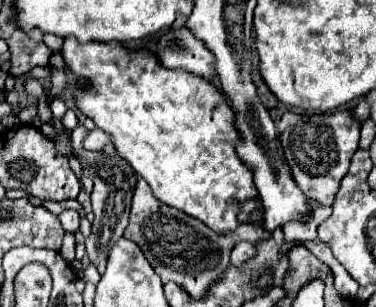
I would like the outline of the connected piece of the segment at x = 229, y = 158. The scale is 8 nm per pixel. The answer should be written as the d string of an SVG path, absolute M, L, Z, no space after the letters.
M66 37L66 39L64 39L64 47L62 47L62 57L64 57L66 65L76 73L78 79L86 79L86 81L90 83L90 89L86 89L86 91L74 91L74 97L76 97L76 101L78 101L80 111L82 111L86 117L94 119L94 123L96 123L102 131L106 131L108 135L112 135L112 141L114 141L116 151L132 165L132 169L134 169L138 175L142 175L142 177L146 179L146 183L150 185L152 193L154 193L162 203L166 203L166 205L170 205L170 207L176 207L176 209L184 211L186 215L194 217L194 219L200 219L206 227L210 227L210 229L216 231L216 233L228 233L228 231L234 231L238 225L242 225L242 221L238 219L238 215L240 215L240 205L242 205L244 201L250 201L250 199L258 201L258 191L256 191L256 187L254 187L254 183L252 183L252 173L254 173L254 171L252 171L252 169L238 157L238 153L236 153L236 145L240 143L242 137L240 137L240 131L238 131L236 125L234 125L234 111L226 105L226 101L224 101L220 89L218 89L214 83L206 83L204 79L198 79L196 75L190 75L190 73L186 73L186 71L178 71L178 69L170 71L170 69L164 69L164 67L158 65L158 61L154 59L154 55L152 55L150 51L146 51L146 49L126 49L126 47L120 45L120 43L88 41L88 43L82 45L82 43L78 43L74 37Z

